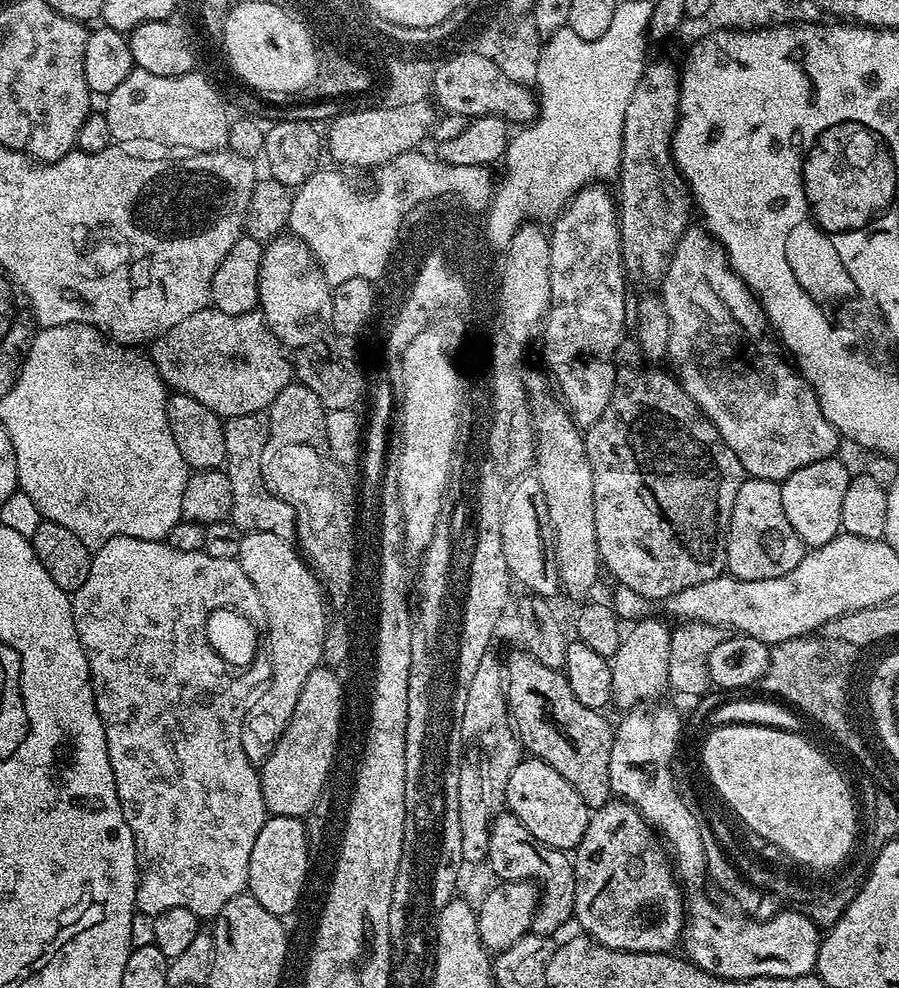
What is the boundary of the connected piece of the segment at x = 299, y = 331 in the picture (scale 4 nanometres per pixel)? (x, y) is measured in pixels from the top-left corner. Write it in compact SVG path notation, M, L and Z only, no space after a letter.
M282 234L265 245L262 266L259 267L258 308L268 328L286 348L299 350L306 345L319 343L323 335L329 333L333 320L332 286L326 282L312 252L297 237Z

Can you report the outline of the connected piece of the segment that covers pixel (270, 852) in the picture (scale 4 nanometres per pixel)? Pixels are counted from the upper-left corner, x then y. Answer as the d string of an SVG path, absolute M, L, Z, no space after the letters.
M268 816L258 838L254 838L254 850L250 850L250 870L247 891L270 914L285 912L291 908L299 892L304 873L304 839L299 824L292 820L274 820Z

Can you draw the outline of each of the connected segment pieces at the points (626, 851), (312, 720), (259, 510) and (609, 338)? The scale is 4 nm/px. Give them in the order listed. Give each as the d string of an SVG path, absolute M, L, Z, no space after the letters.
M609 802L595 809L589 815L582 842L574 850L572 869L576 879L574 920L584 927L581 929L593 940L607 948L617 948L620 952L671 953L675 949L672 947L681 943L686 927L684 892L672 881L674 868L657 833L652 825L644 821L635 806Z
M310 670L310 678L306 678L306 686L302 686L302 694L298 694L298 706L294 706L294 714L290 714L290 722L282 738L274 746L270 758L266 758L258 768L265 809L302 812L316 798L332 754L340 711L339 696L336 680L328 672Z
M264 412L254 414L242 414L224 420L224 437L226 438L226 458L224 463L230 478L230 490L234 490L234 502L232 503L232 515L230 517L234 526L240 528L241 533L265 532L266 534L278 534L285 538L296 535L296 511L292 504L288 504L282 498L278 498L262 482L262 449L266 446L268 437L268 417Z
M593 182L589 184L588 187L580 189L580 191L577 192L576 195L573 196L571 200L569 200L567 206L565 206L565 208L560 211L560 215L556 217L554 223L551 225L551 228L553 227L552 232L550 228L550 235L548 236L548 245L550 246L550 266L548 267L548 269L550 270L550 298L552 299L552 301L550 302L550 306L548 307L547 317L542 325L542 341L544 340L544 364L545 364L545 366L543 365L543 367L547 369L547 371L550 373L550 376L551 376L550 371L552 371L553 377L551 376L551 379L554 381L554 384L555 384L554 379L556 379L556 384L558 387L560 387L561 393L559 392L559 395L562 397L563 403L566 405L568 411L571 412L572 419L575 420L577 425L579 425L579 427L584 430L591 428L594 422L598 422L598 418L602 418L602 410L606 410L606 406L608 405L608 403L610 402L610 398L612 397L612 391L614 390L614 386L616 385L616 370L618 367L617 361L615 362L612 361L612 355L615 354L616 347L619 346L620 339L622 339L624 336L624 315L626 315L627 312L629 315L629 312L630 312L630 300L628 304L627 298L624 297L624 284L626 285L626 275L624 271L624 265L621 264L620 217L618 215L618 204L617 204L617 201L614 199L613 193L611 196L611 194L608 193L607 190L604 188L607 188L607 187L605 187L603 183Z

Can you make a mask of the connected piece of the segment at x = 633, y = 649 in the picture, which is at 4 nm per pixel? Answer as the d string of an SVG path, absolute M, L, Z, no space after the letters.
M654 616L635 621L621 637L618 650L611 659L611 690L615 707L631 710L649 703L669 687L670 642L672 630Z

